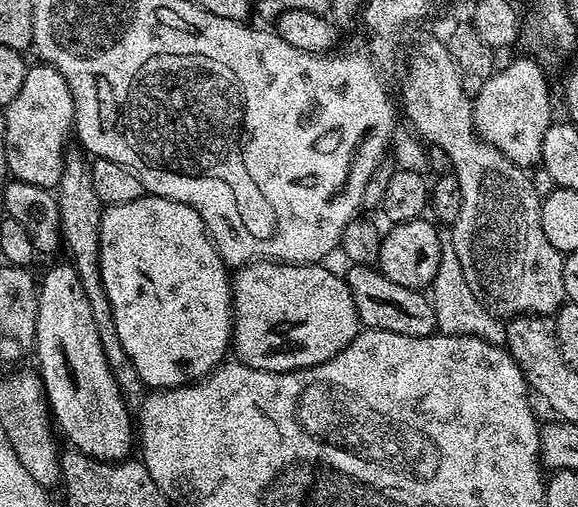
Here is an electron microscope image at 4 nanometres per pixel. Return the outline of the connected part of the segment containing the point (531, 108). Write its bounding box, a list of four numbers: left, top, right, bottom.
[473,58,553,167]

